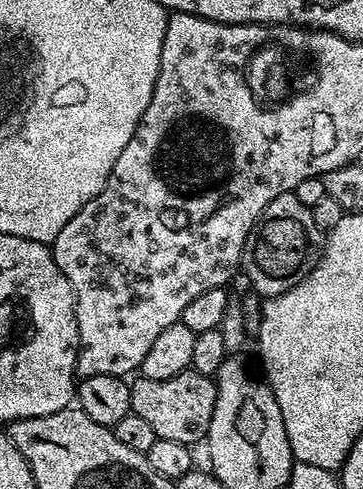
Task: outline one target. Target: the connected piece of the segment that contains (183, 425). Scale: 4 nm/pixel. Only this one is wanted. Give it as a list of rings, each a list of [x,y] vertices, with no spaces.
[[[189,371],[174,375],[174,379],[146,379],[137,376],[135,380],[131,382],[130,391],[132,412],[142,415],[142,419],[150,423],[156,438],[174,439],[174,443],[189,447],[195,446],[195,441],[203,442],[207,438],[216,402],[216,382],[213,378]]]

